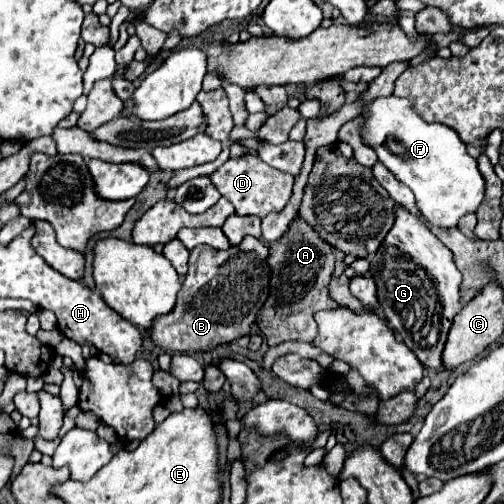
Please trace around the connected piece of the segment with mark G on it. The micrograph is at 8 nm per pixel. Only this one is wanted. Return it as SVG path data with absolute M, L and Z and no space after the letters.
M397 206L395 226L371 258L371 274L377 284L379 306L397 332L425 368L443 368L441 354L455 314L463 308L459 300L461 272L455 268L451 250L431 234L419 216Z

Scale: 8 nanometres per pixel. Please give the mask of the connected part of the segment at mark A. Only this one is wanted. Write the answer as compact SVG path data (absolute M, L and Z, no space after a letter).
M297 216L289 230L279 240L269 244L267 266L271 268L269 298L257 316L257 326L267 338L267 344L277 346L285 340L313 342L317 336L313 314L341 306L329 298L329 282L335 270L333 246L321 240L319 234L301 216Z

